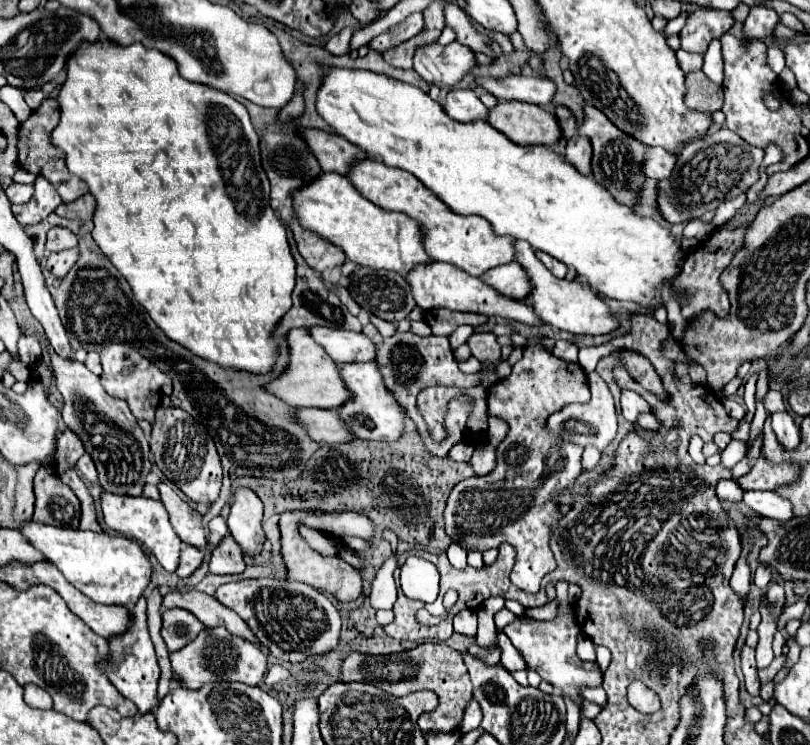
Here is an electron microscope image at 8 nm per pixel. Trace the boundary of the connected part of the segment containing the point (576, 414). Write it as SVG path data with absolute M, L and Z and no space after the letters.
M596 371L590 373L590 391L592 391L592 399L588 403L570 403L562 407L558 413L548 417L548 421L544 423L544 429L554 437L574 443L578 447L596 447L598 451L604 451L608 443L616 437L616 427L618 427L614 397L606 381Z

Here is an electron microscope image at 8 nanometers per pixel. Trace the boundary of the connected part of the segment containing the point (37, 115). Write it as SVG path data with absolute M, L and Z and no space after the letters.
M44 99L42 105L36 111L32 111L32 115L24 123L20 123L18 145L16 145L18 147L18 165L20 165L20 169L24 169L28 173L46 177L56 187L62 201L76 201L80 195L88 193L88 187L84 181L80 181L68 173L68 169L64 167L64 155L60 155L60 151L56 151L50 145L50 131L52 131L52 127L56 127L58 117L60 117L60 113L56 111L56 101Z

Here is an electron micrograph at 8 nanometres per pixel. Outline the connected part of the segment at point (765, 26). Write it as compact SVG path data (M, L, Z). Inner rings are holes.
M750 7L750 13L742 25L742 33L744 33L744 43L750 45L756 39L766 39L766 37L774 37L774 29L778 25L778 13L766 7Z

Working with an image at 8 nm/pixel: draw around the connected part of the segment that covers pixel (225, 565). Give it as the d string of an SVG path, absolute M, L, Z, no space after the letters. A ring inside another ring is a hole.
M226 535L222 543L212 551L210 557L210 573L226 575L226 573L242 573L246 569L244 553L232 535Z

